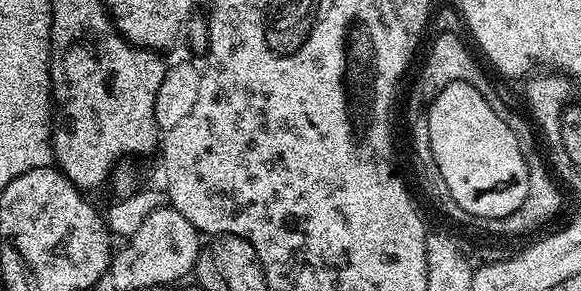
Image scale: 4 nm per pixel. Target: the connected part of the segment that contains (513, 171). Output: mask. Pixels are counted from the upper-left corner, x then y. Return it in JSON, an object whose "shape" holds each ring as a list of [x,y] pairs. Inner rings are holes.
{"shape":[[[469,83],[446,85],[428,111],[430,149],[450,194],[473,220],[514,213],[527,193],[527,165],[518,139]]]}

